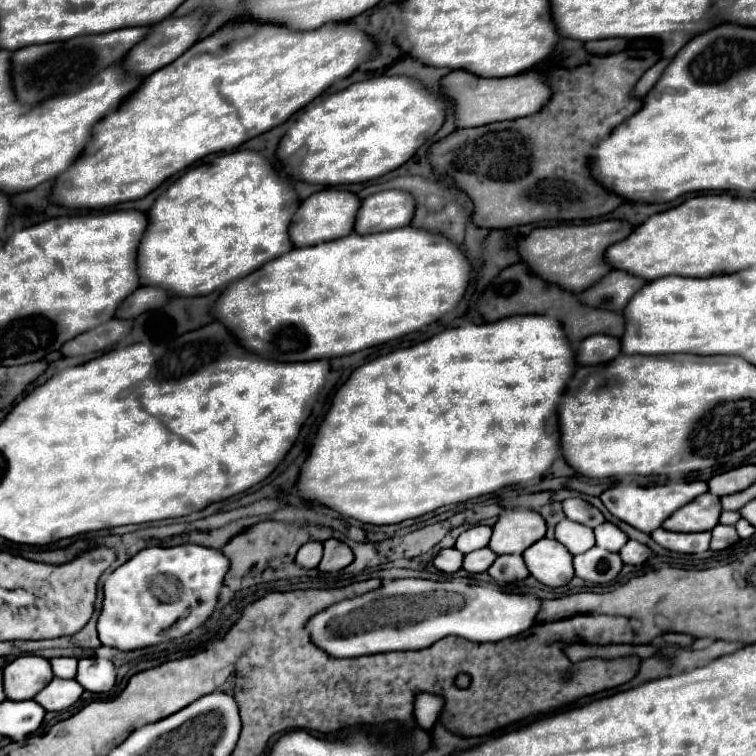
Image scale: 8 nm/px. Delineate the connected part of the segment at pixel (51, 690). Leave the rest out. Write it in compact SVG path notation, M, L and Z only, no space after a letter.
M53 679L45 689L35 695L35 701L45 711L63 711L71 707L83 693L83 687L75 679Z

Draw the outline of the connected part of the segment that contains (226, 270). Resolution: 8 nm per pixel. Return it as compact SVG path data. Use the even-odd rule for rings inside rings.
M233 151L191 167L159 195L147 211L149 223L137 253L141 287L161 287L169 297L199 297L253 273L259 265L293 249L287 225L297 207L299 201L293 189L279 181L271 163L257 151Z

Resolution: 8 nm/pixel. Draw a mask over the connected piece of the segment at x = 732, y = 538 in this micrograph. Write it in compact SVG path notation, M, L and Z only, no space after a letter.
M717 525L711 533L713 533L711 551L723 551L723 549L727 549L739 541L737 531L733 527L727 527L727 525Z

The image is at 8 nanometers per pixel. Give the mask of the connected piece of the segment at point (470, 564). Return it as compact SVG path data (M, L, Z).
M489 547L477 549L475 553L467 553L463 559L463 569L469 573L483 573L489 569L489 565L495 561L495 553Z

